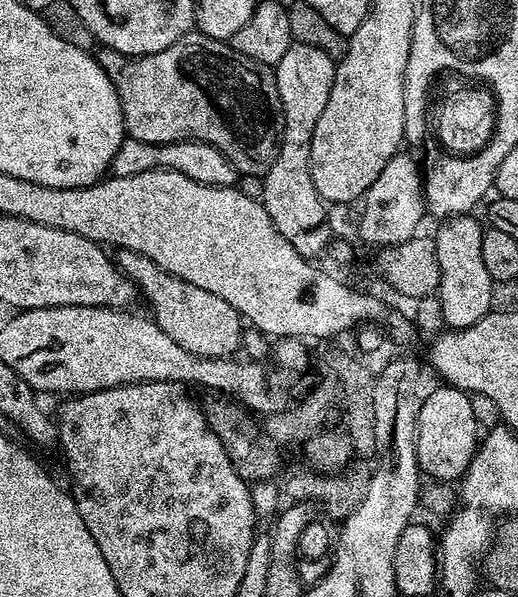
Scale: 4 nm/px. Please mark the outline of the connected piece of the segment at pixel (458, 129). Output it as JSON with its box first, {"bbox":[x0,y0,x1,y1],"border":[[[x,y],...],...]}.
{"bbox":[415,67,497,156],"border":[[[437,67],[435,73],[437,78],[425,86],[421,96],[421,130],[415,138],[420,141],[438,139],[450,147],[451,154],[471,156],[488,144],[493,131],[497,111],[493,79],[475,71],[463,71],[460,67]]]}

